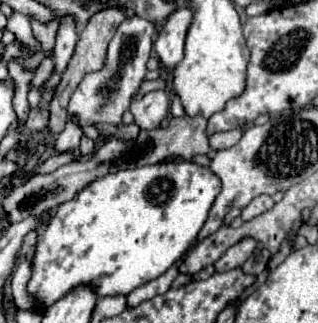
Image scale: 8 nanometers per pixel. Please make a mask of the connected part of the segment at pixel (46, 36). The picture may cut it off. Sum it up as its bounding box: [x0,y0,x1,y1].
[31,22,59,52]

